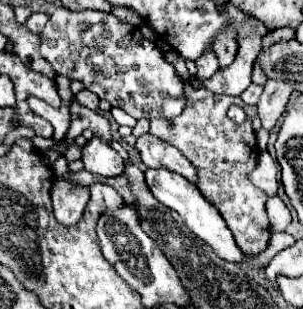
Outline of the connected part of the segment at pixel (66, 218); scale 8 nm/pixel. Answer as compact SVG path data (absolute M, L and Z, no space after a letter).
M60 156L54 162L54 186L50 190L52 194L52 206L54 206L54 218L62 226L74 226L84 214L84 208L88 204L88 188L86 186L76 186L62 176L68 172L68 162L64 156Z

